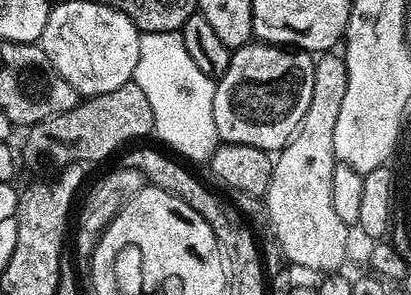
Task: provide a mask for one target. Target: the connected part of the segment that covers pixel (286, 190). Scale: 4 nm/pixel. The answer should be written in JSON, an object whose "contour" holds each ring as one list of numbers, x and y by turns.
{"contour":[[323,52,315,58,313,72,313,100,309,100,309,108,301,120,295,137,278,151,274,159,275,167,269,180,269,188,265,195,267,202,267,218,271,221,271,230,283,249,283,254,295,266,304,266,307,270,323,270,319,272,335,272,347,258,347,234,349,228,335,212,332,205,333,174,337,165,333,152,333,124,337,124,337,112,341,112,341,99,345,96,347,73,342,57,335,52]]}

